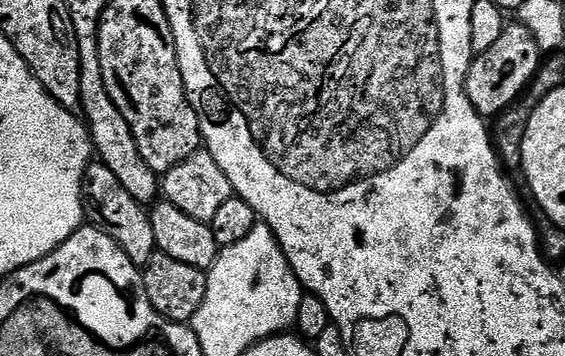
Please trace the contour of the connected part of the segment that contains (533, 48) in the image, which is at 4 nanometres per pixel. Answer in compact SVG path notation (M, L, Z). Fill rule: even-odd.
M519 24L505 25L498 41L488 51L473 57L466 76L466 96L481 118L495 119L523 95L541 65L542 51L528 29Z

